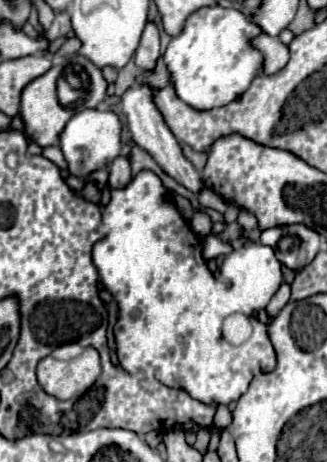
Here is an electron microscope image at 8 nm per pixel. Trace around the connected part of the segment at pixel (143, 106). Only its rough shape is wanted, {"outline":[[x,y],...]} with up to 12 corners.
{"outline":[[146,85],[122,97],[132,139],[192,193],[202,177],[182,155]]}

